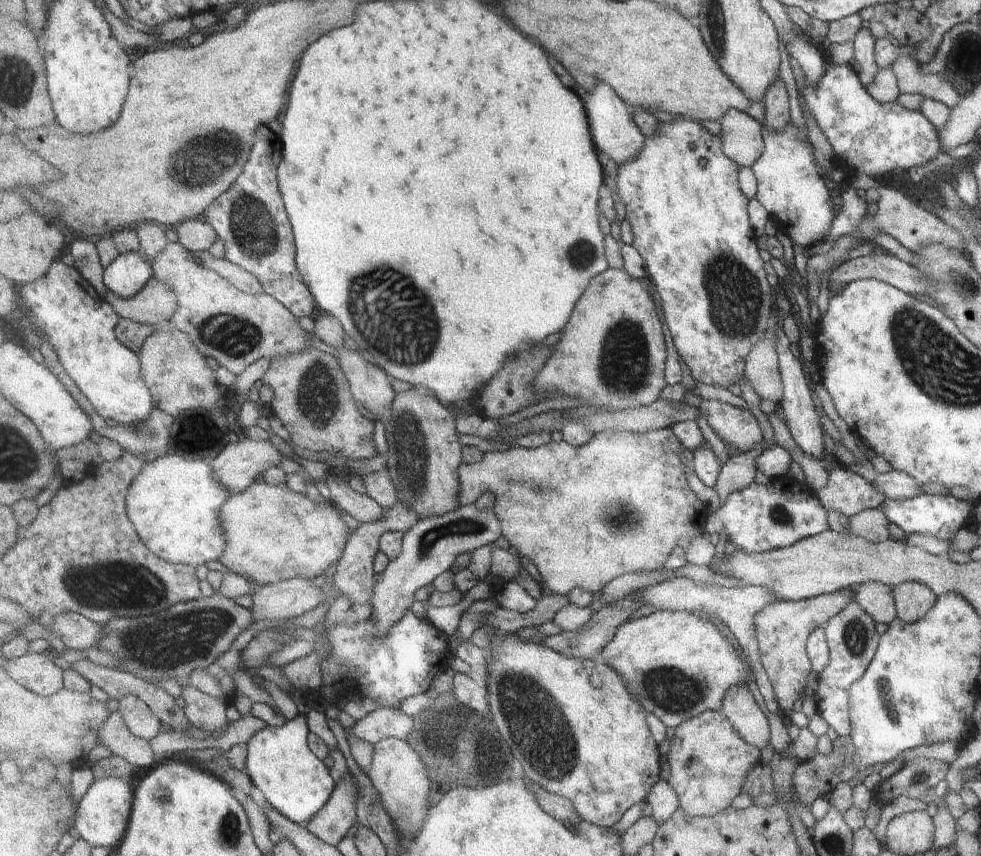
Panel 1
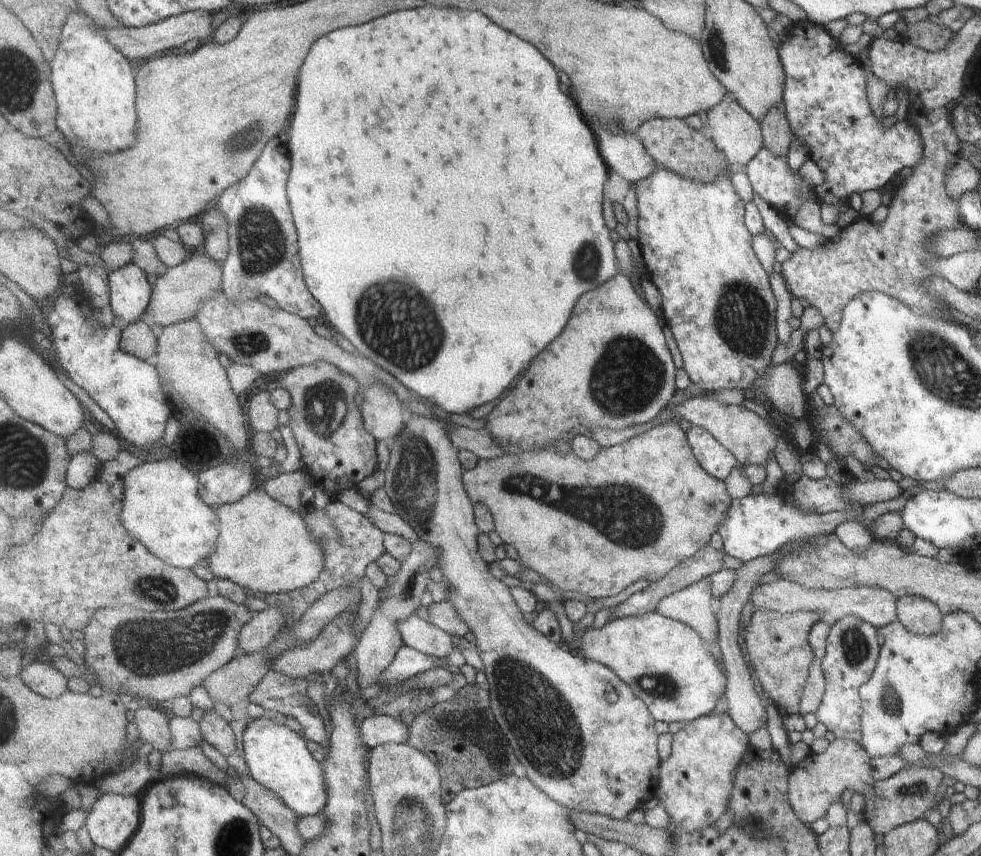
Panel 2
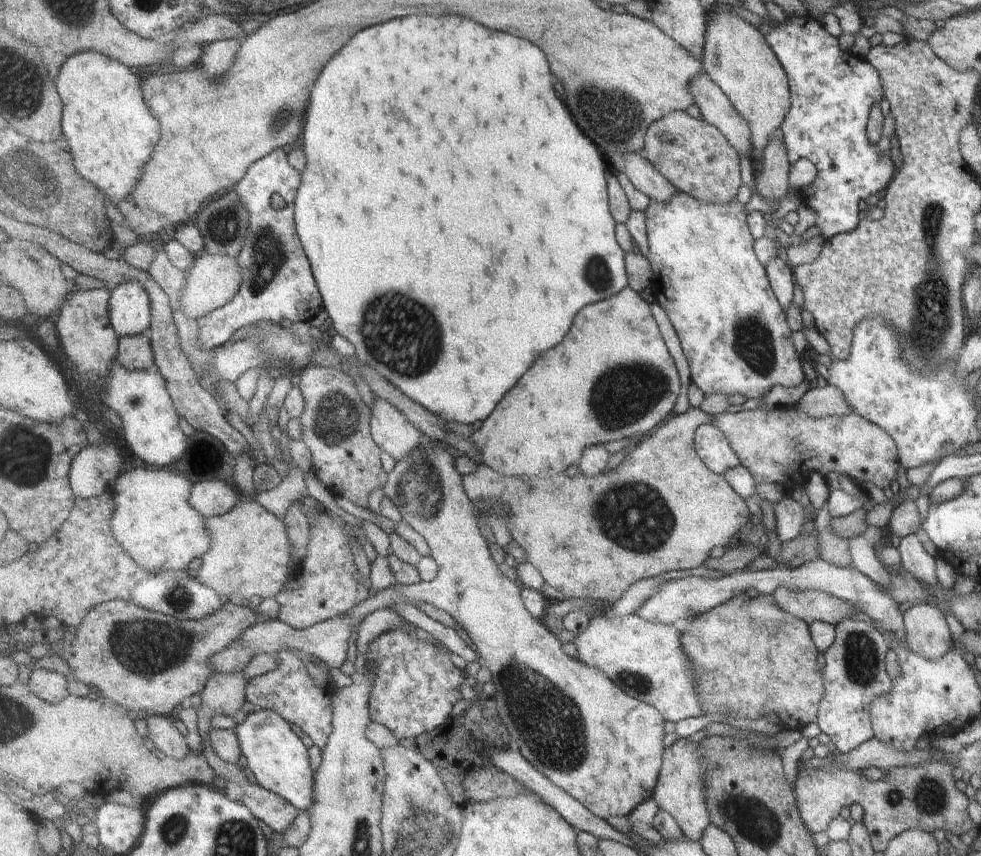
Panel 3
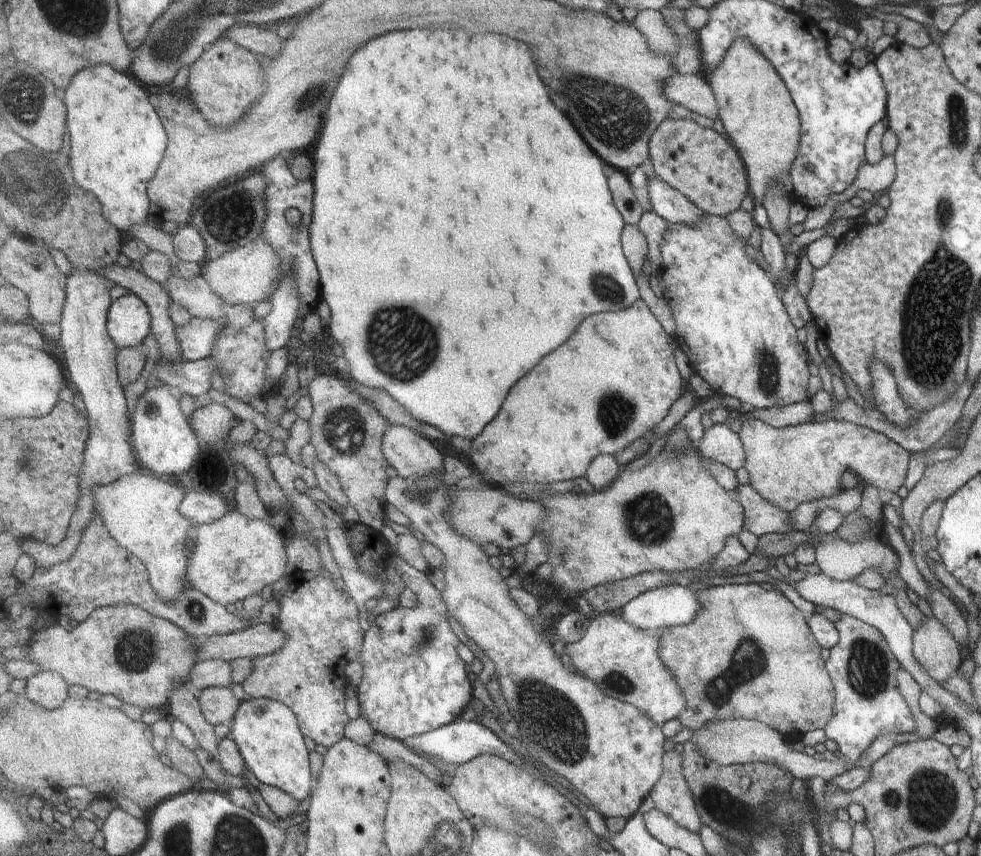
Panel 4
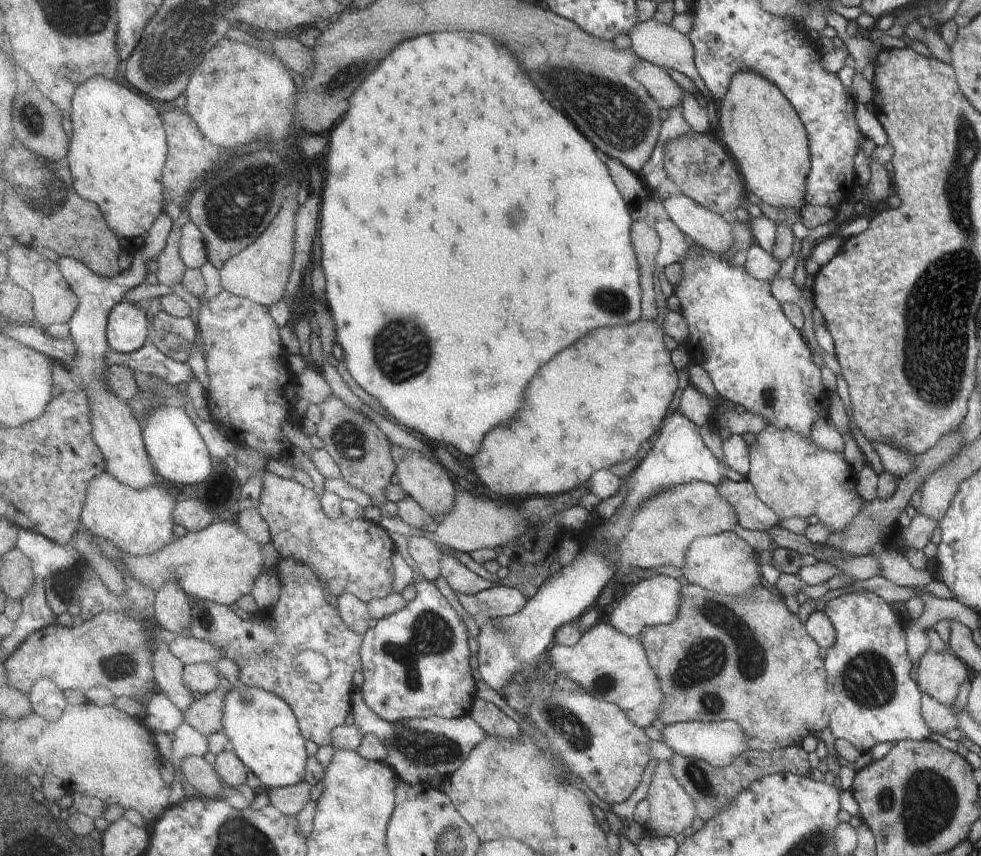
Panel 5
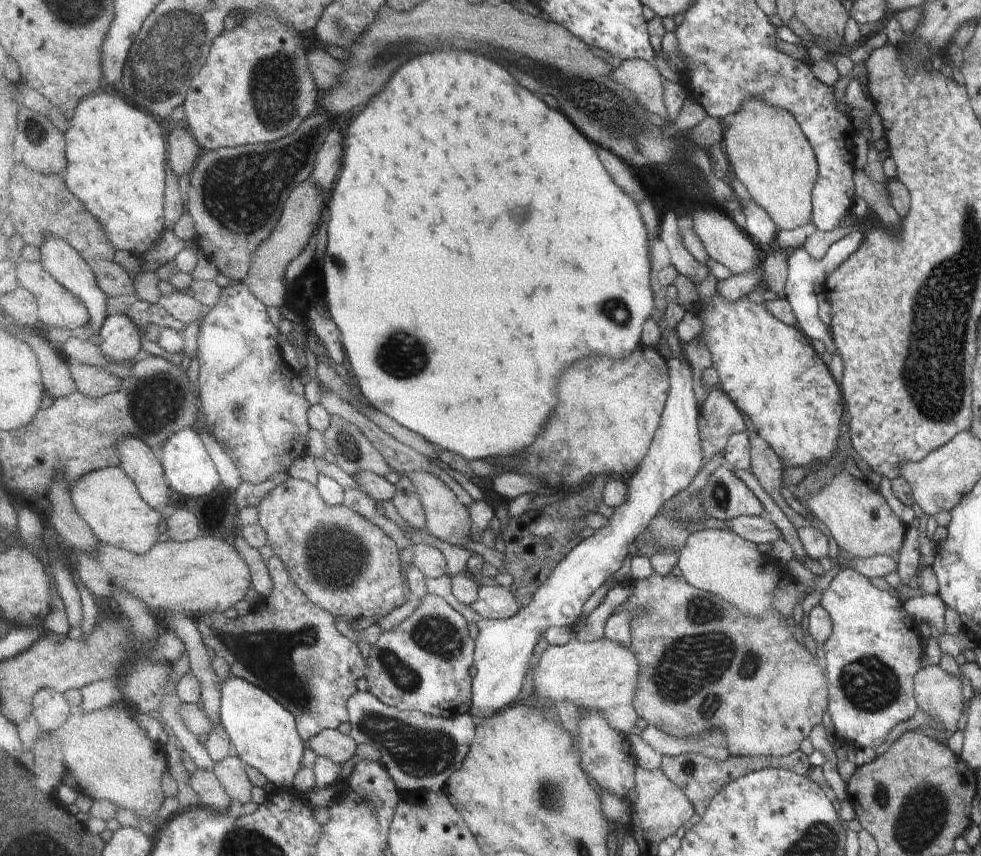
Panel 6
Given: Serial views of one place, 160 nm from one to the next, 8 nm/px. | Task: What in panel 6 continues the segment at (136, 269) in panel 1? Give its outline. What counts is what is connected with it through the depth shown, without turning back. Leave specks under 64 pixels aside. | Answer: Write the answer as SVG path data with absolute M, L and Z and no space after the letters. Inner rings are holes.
M123 314L106 319L96 343L113 363L133 362L144 354L141 330Z

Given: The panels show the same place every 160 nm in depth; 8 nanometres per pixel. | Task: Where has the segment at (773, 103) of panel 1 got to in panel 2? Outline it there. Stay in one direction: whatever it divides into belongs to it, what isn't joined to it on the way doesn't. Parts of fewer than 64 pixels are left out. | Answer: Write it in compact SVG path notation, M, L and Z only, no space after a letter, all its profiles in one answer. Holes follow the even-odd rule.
M783 103L769 110L759 123L762 147L777 157L791 157L793 134L786 121Z

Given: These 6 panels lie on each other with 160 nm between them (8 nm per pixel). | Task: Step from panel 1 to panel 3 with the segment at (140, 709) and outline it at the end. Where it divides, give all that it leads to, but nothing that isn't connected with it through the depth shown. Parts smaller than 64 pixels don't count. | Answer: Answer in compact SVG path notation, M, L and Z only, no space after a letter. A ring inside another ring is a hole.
M149 715L146 720L150 738L157 749L160 749L166 756L178 761L185 760L188 757L192 750L189 750L186 737L177 730L172 718L162 717L161 715Z

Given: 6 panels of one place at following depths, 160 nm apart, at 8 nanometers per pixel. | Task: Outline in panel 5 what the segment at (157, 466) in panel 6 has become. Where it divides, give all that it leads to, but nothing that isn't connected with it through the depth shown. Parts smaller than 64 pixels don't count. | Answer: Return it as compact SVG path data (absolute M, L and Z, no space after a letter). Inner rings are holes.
M167 213L160 214L156 224L150 230L145 246L134 254L131 267L116 277L105 278L98 275L87 263L73 255L59 256L56 262L61 274L67 279L69 286L80 300L80 308L68 322L70 338L74 340L78 352L76 366L72 371L90 398L94 439L106 458L107 471L135 490L148 489L157 484L156 468L153 466L144 441L143 422L135 418L129 404L120 399L106 385L104 374L109 368L106 363L106 354L111 349L107 338L107 325L109 315L119 303L125 300L127 290L152 279L147 262L153 258L157 260L165 250L168 238L174 233L173 221Z

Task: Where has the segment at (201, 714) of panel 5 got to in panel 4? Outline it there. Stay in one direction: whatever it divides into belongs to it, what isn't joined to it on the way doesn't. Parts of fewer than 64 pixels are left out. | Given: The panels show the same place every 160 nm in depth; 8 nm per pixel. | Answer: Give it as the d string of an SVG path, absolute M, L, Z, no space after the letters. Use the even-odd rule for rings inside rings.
M230 686L202 690L199 699L204 717L214 727L230 724L241 704Z

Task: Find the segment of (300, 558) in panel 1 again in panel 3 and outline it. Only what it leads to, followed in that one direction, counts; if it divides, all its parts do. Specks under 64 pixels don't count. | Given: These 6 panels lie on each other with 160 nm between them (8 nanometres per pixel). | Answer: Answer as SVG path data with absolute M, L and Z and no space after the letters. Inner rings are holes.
M244 498L227 514L206 519L206 529L210 536L210 547L201 557L202 564L196 578L201 584L216 590L218 595L241 594L247 600L255 594L263 599L275 597L295 571L292 542L285 521L253 498Z

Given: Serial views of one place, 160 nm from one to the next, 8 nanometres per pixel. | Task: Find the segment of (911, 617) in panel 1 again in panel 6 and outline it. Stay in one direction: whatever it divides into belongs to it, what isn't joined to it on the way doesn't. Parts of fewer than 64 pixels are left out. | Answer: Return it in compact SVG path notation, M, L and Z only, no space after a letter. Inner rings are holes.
M929 665L920 668L913 677L913 696L917 708L931 719L938 721L948 735L953 733L957 728L957 720L961 716L963 709L963 697L961 696L960 677L948 675L939 665Z

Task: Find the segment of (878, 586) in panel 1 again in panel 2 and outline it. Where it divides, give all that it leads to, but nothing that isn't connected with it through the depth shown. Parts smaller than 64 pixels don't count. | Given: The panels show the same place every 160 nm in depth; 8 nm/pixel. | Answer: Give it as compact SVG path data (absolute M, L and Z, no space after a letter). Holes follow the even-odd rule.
M778 579L764 585L755 586L749 596L751 611L765 609L783 613L807 611L815 613L818 620L831 626L844 616L854 616L876 629L896 620L896 600L883 589L867 587L838 589L808 589L800 584Z

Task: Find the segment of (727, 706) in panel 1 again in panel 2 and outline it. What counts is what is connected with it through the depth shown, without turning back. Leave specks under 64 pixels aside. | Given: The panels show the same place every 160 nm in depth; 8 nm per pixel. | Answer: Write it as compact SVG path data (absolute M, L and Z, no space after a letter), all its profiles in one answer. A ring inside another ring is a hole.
M827 534L823 535L813 535L809 538L803 539L802 541L790 542L784 545L781 545L778 549L775 549L771 554L760 556L750 561L745 561L743 566L737 570L738 579L735 583L735 586L731 589L731 592L728 592L721 600L720 600L720 611L718 612L718 625L719 625L719 646L722 652L722 658L724 666L727 670L728 675L728 685L726 686L726 700L728 706L728 714L734 720L734 723L748 735L750 732L753 732L757 729L765 728L765 720L766 714L761 706L761 702L759 702L759 698L755 693L755 689L753 687L753 683L751 678L749 677L749 665L747 658L744 654L744 646L742 645L742 633L741 633L741 616L743 616L743 608L745 608L745 603L747 602L752 589L756 586L756 582L762 574L767 574L767 572L771 572L778 567L778 564L782 560L782 557L785 557L789 553L795 553L796 551L801 551L804 547L817 547L823 540L824 536L829 536Z

